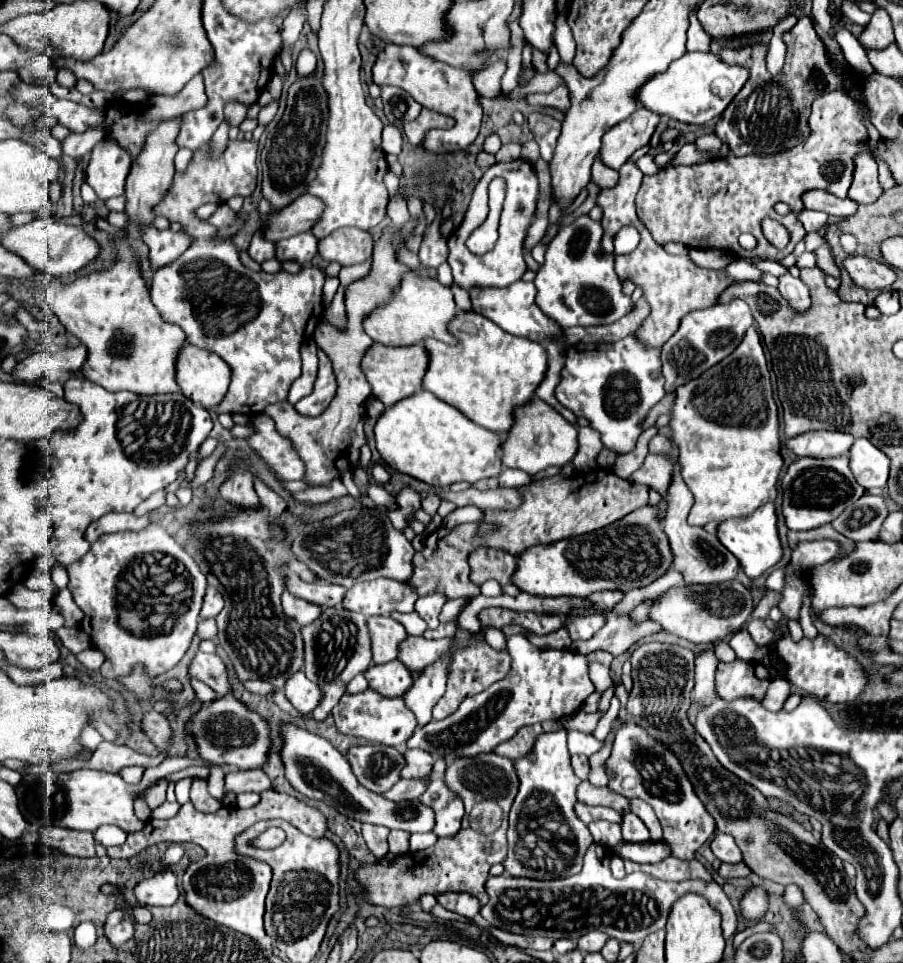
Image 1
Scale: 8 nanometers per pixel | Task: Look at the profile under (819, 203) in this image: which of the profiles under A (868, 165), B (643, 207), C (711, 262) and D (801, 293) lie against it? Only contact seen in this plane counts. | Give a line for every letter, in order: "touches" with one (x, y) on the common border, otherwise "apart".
A: touches (853, 200)
B: touches (822, 190)
C: apart
D: apart

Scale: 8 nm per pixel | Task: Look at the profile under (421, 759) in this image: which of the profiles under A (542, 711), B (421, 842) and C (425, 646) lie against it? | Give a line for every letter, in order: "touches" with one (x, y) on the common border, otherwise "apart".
A: touches (420, 748)
B: apart
C: apart

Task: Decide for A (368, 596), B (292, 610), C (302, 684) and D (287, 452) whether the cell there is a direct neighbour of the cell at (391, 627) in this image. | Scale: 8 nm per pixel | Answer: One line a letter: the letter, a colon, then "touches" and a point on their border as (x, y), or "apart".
A: touches (378, 615)
B: apart
C: apart
D: apart

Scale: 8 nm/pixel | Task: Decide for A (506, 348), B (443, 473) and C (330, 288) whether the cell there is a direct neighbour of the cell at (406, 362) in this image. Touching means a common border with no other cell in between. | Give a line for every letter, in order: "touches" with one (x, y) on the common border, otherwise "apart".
A: touches (427, 366)
B: touches (405, 398)
C: apart

